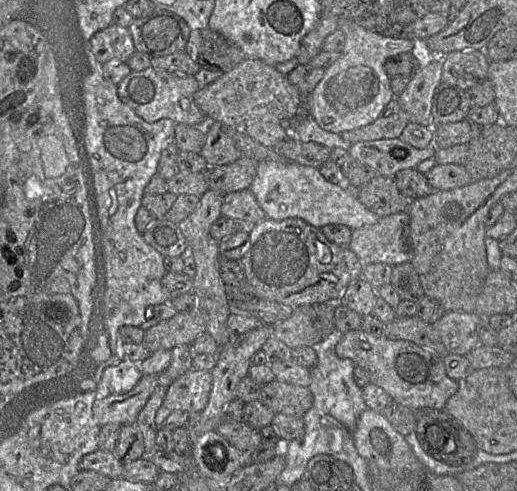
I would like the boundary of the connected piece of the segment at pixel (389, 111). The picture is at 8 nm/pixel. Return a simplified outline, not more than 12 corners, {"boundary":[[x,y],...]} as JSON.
{"boundary":[[396,98],[369,125],[342,132],[351,144],[399,138],[409,123]]}

